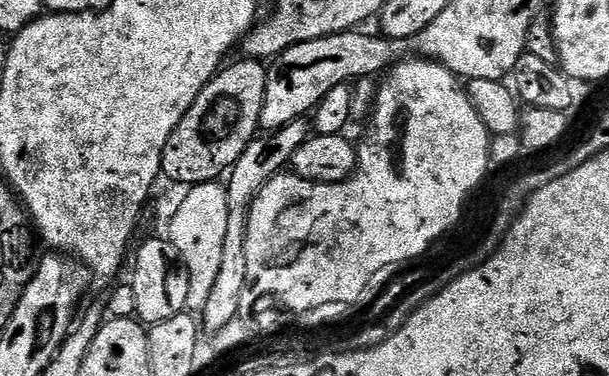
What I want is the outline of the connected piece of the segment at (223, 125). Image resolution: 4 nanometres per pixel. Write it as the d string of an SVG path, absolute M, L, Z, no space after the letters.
M239 58L239 63L223 66L218 74L211 79L209 85L196 97L192 109L184 113L180 125L168 137L168 145L164 145L162 154L162 175L170 178L174 183L213 183L221 180L236 165L240 153L248 149L248 145L259 134L260 113L264 109L264 93L266 92L266 73L268 70L265 62L257 59Z

